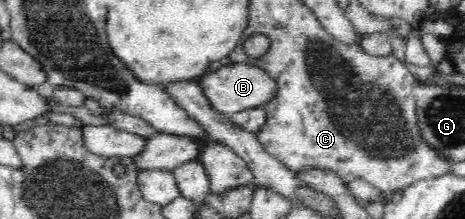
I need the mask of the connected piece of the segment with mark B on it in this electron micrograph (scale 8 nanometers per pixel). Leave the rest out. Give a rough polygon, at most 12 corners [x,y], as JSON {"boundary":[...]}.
{"boundary":[[232,63],[198,80],[224,114],[260,108],[278,83],[264,69]]}

